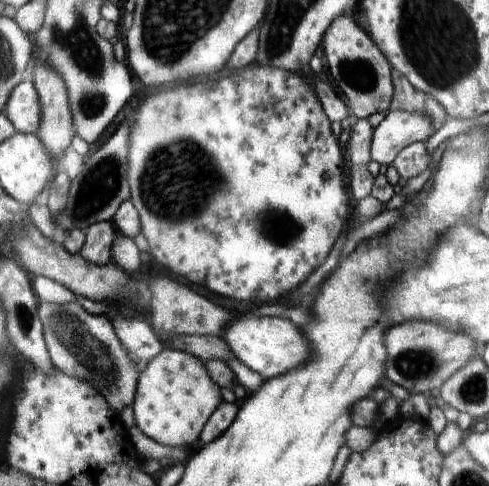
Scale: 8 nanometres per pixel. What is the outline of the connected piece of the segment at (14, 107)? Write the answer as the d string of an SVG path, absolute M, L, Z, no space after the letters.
M23 82L15 88L5 114L23 134L39 134L43 126L43 104L35 82Z

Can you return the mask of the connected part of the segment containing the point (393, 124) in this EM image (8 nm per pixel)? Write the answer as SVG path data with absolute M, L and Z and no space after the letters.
M389 110L371 134L371 160L379 166L391 166L401 150L413 142L427 142L433 124L421 114L405 110Z

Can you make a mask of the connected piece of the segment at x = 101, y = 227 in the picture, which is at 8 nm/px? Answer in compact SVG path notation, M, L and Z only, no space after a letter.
M99 222L87 228L85 232L85 244L79 252L87 262L103 266L105 262L111 262L111 244L117 236L117 230L113 228L113 222Z

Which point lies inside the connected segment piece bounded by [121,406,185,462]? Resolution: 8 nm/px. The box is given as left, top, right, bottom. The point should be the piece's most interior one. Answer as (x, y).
(145, 446)

